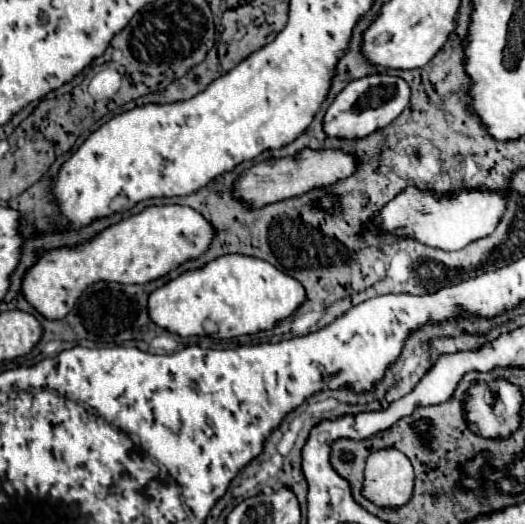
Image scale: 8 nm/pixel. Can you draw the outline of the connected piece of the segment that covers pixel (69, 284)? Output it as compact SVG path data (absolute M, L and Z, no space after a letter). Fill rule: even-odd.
M151 205L151 207L145 207L141 213L131 215L127 219L103 229L87 243L81 243L77 247L57 247L57 249L49 249L49 251L41 253L37 257L37 263L25 271L23 281L21 281L21 293L23 293L25 301L37 313L41 313L45 319L57 321L57 319L63 319L73 309L75 301L89 285L99 283L99 281L115 281L115 283L153 281L157 277L167 275L171 269L179 267L183 261L199 257L199 253L203 253L203 249L207 249L207 245L211 245L211 229L207 229L207 221L203 221L203 217L199 217L199 213L195 213L193 209L187 209L183 205L159 205L159 207Z

